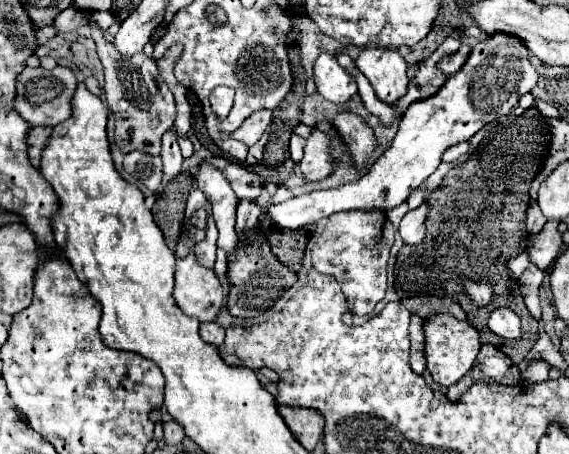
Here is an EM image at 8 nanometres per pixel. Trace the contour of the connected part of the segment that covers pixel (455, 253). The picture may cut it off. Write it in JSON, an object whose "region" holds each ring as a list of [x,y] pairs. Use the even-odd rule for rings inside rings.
{"region":[[[517,116],[517,118],[509,118],[509,122],[491,122],[487,128],[487,134],[483,136],[483,140],[479,142],[475,154],[471,154],[463,164],[457,164],[455,168],[451,168],[445,176],[445,180],[441,182],[441,186],[427,198],[429,210],[427,210],[427,220],[425,220],[425,228],[427,228],[427,236],[423,238],[421,244],[417,246],[403,246],[397,254],[397,262],[395,262],[395,292],[399,294],[399,298],[409,298],[409,296],[455,296],[457,302],[461,304],[461,308],[465,310],[469,322],[479,330],[481,336],[481,344],[495,344],[501,352],[505,352],[515,364],[519,364],[527,352],[533,348],[533,344],[537,342],[537,322],[529,316],[525,302],[521,298],[521,288],[519,282],[515,282],[513,278],[509,278],[507,274],[507,260],[513,256],[519,256],[521,252],[527,250],[529,244],[529,232],[525,228],[525,218],[527,218],[527,206],[529,206],[529,184],[531,180],[539,174],[543,160],[547,156],[549,150],[549,128],[547,124],[539,118],[539,116]],[[461,276],[469,278],[469,280],[491,280],[493,284],[493,300],[491,304],[479,308],[475,304],[471,304],[471,300],[467,298],[467,294],[461,288]],[[495,302],[497,308],[499,306],[507,306],[511,310],[515,310],[515,314],[521,318],[521,330],[525,334],[533,334],[533,336],[521,336],[517,340],[505,340],[495,336],[489,328],[487,328],[487,318],[489,314],[495,310]]]}

